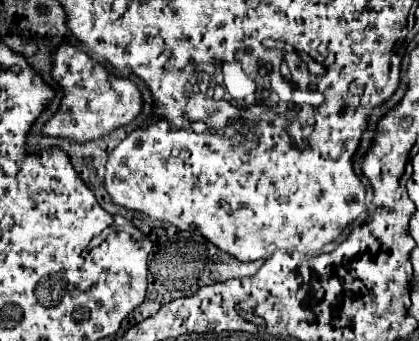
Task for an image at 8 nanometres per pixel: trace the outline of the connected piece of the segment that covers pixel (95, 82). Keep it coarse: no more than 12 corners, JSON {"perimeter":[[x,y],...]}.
{"perimeter":[[77,48],[53,58],[65,90],[47,136],[95,140],[141,112],[139,88]]}

